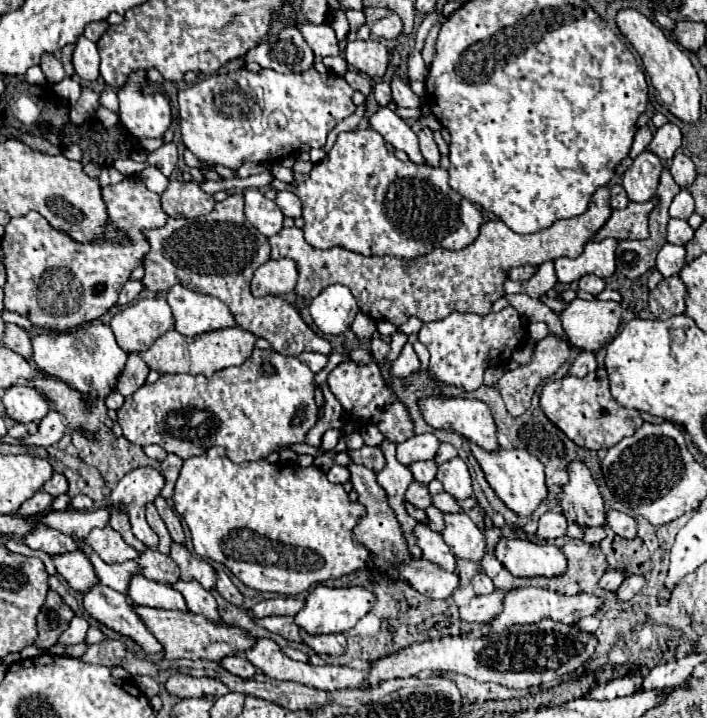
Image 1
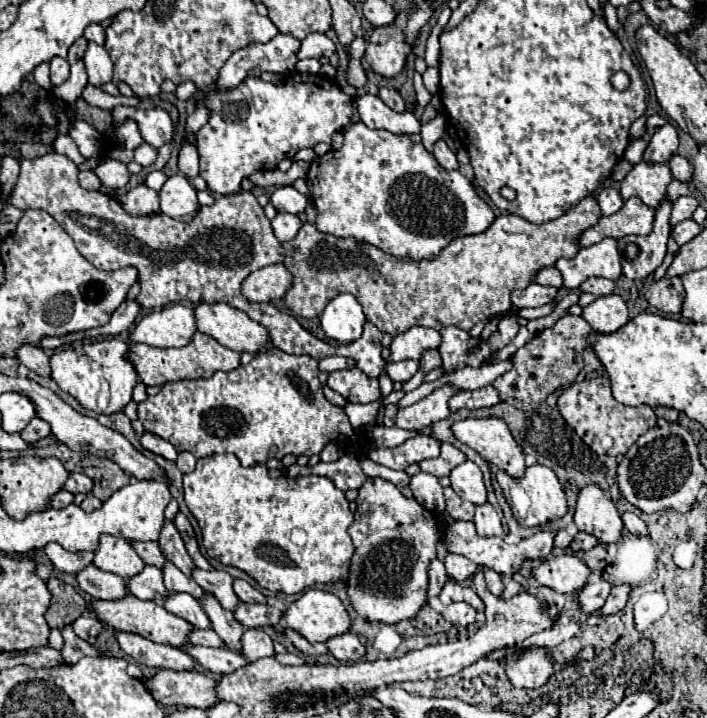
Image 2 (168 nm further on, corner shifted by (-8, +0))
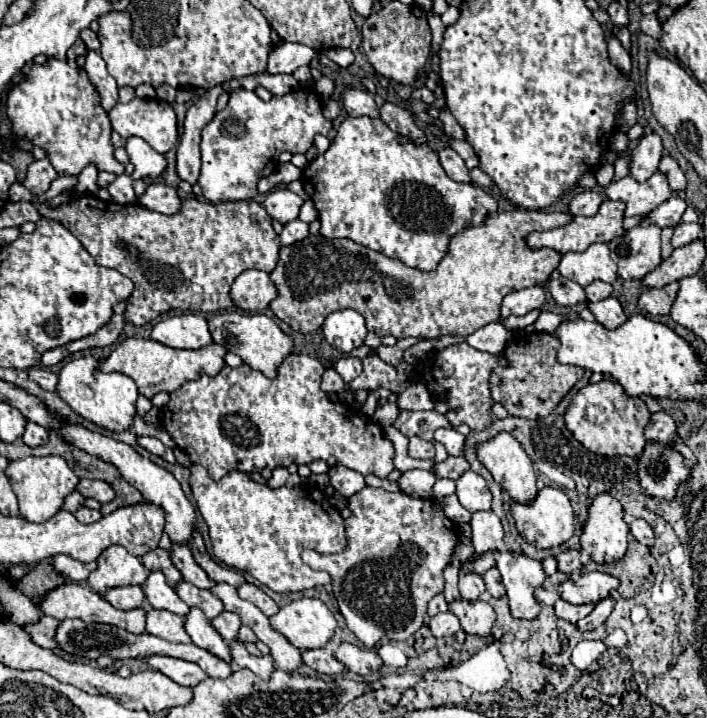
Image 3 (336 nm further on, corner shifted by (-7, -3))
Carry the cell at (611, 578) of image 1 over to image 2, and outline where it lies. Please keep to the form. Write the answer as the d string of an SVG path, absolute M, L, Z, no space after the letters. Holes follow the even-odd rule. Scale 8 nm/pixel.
M602 579L596 581L596 583L588 583L588 585L578 593L580 611L586 613L586 615L598 611L598 609L604 605L610 589L612 589L612 585L608 585L608 581L602 581Z

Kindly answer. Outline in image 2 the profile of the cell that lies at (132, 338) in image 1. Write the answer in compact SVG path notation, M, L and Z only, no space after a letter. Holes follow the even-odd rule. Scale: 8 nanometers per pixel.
M170 305L160 311L150 311L142 317L142 321L134 327L132 343L148 343L152 347L184 347L192 341L194 333L198 331L194 309L188 305Z

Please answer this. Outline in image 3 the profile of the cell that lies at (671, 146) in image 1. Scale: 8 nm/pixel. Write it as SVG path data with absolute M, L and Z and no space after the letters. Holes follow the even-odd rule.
M645 134L637 148L631 152L631 176L637 182L645 182L647 178L651 178L657 168L659 168L659 160L663 158L663 142L659 138L659 134Z

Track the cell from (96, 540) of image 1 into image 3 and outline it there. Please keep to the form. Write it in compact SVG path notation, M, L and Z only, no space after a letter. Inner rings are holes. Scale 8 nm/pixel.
M109 546L97 558L97 568L91 572L87 582L97 594L105 594L105 590L113 586L143 584L147 576L149 570L139 558L131 556L123 546Z

